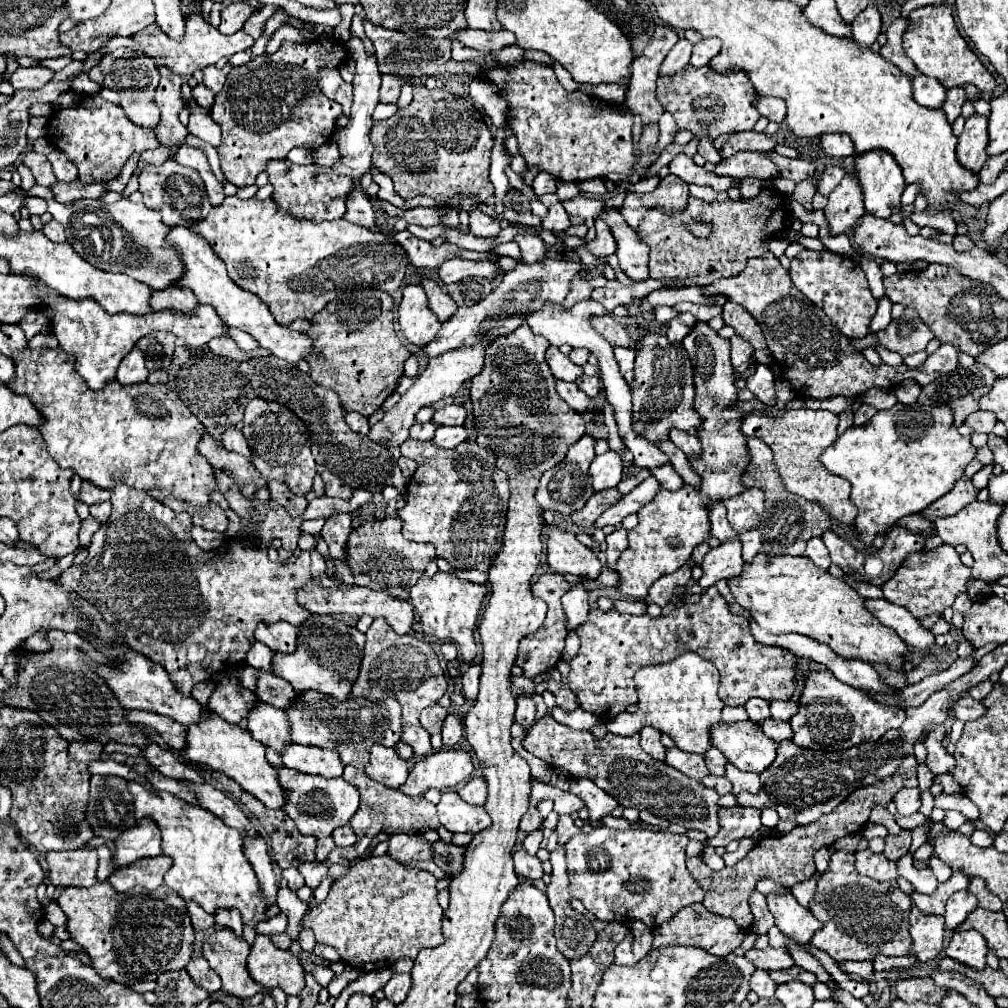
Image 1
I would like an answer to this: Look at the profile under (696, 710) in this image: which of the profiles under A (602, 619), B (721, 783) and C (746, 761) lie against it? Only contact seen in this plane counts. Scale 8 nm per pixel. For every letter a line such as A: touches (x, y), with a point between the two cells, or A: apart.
A: touches (675, 658)
B: apart
C: touches (709, 732)

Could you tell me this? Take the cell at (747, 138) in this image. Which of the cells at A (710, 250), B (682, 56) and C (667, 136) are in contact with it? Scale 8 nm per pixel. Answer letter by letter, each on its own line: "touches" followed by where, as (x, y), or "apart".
A: apart
B: apart
C: apart

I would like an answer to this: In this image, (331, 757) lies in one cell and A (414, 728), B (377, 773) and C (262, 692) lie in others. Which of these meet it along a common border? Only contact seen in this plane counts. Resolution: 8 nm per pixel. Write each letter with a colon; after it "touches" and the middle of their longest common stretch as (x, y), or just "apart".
A: apart
B: apart
C: apart

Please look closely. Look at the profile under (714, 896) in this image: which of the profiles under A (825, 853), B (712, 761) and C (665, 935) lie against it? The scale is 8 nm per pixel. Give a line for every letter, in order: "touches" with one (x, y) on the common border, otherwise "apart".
A: touches (814, 854)
B: apart
C: touches (723, 916)

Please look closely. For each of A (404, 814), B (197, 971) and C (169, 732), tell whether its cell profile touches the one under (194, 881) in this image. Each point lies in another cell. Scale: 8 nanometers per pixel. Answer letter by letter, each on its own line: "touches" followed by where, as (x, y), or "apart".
A: apart
B: apart
C: apart

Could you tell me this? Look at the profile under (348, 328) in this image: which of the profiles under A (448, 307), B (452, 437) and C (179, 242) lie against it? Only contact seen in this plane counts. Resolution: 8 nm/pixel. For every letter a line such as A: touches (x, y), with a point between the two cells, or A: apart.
A: apart
B: apart
C: touches (315, 347)

